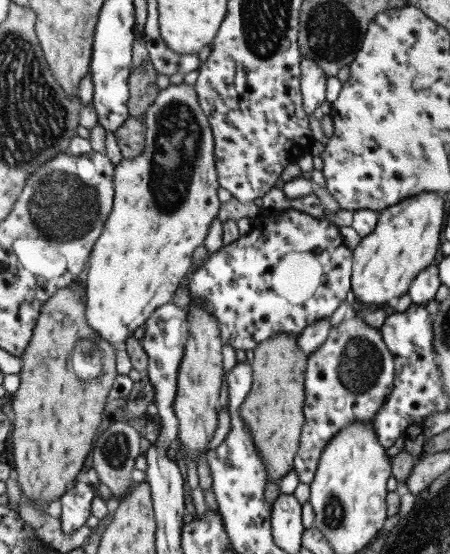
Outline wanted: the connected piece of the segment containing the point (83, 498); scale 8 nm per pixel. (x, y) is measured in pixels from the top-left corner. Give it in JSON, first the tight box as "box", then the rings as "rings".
{"box":[60,482,98,533],"rings":[[[74,482],[60,498],[62,512],[61,529],[64,533],[74,533],[86,523],[91,515],[91,503],[98,495],[92,485]]]}

